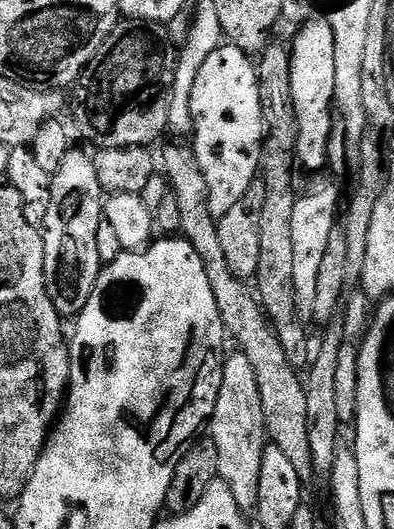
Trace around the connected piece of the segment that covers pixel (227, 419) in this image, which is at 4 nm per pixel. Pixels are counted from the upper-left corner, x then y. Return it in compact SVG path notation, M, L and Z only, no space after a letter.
M241 354L226 356L222 365L222 385L216 398L216 410L209 418L209 439L216 446L218 474L232 490L236 502L244 510L258 506L260 486L260 462L268 443L264 406L260 402L260 386L256 386L256 374L252 374L252 362Z

